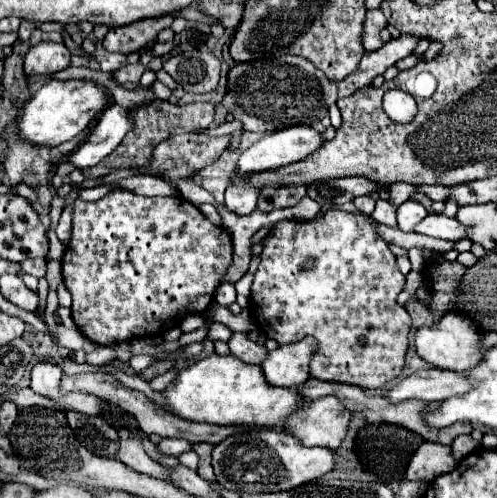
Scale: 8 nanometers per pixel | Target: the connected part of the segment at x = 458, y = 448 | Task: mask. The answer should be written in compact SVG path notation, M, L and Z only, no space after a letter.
M462 434L457 436L457 438L455 438L455 442L451 444L451 448L453 448L453 456L456 461L460 461L465 458L465 456L471 454L477 446L479 446L479 444L471 438L470 434Z

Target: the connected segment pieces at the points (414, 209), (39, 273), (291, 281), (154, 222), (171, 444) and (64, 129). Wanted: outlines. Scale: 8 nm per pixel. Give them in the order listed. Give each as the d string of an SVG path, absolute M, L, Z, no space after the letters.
M407 200L397 208L397 222L403 232L413 232L417 222L421 222L429 212L415 200Z
M35 258L35 260L25 260L23 264L23 274L33 274L37 278L45 276L45 258Z
M327 210L321 218L313 222L299 222L299 220L281 220L273 226L271 236L265 238L263 252L261 252L261 262L255 272L255 280L251 286L251 302L249 302L249 312L253 314L259 330L263 330L269 338L277 340L279 344L291 344L299 342L305 336L313 336L319 344L319 350L313 354L311 360L311 376L319 380L329 380L329 382L345 382L345 384L355 384L359 388L381 388L393 378L401 374L405 354L409 348L409 330L411 330L411 316L407 314L405 306L397 304L397 294L405 286L405 276L397 268L397 258L389 250L387 242L377 234L377 228L373 226L371 218L365 214L349 214L341 210Z
M113 190L97 202L83 202L77 198L75 210L73 210L73 236L71 236L69 246L65 248L65 254L63 254L63 282L73 296L73 306L71 306L73 320L83 336L87 336L89 340L93 340L101 346L109 346L115 342L129 342L129 340L137 340L137 338L161 336L163 332L179 326L187 314L201 314L213 302L215 290L221 284L221 278L225 276L225 272L231 264L231 256L233 256L233 244L231 244L229 232L223 226L211 224L199 212L199 208L193 206L189 200L185 200L183 196L149 198L149 196L137 196L127 190Z
M163 438L159 444L157 444L157 450L163 454L163 456L179 456L187 450L191 450L193 444L189 444L187 440L177 440L177 438Z
M49 80L23 108L19 118L21 138L31 144L45 144L45 146L59 146L65 140L75 138L83 132L89 122L93 122L99 112L107 106L107 96L97 82L91 80Z

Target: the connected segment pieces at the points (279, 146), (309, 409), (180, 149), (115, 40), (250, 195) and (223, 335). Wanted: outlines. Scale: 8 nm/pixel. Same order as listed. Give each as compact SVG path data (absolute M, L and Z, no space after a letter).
M291 126L289 130L277 130L263 136L241 154L237 172L253 174L305 160L309 154L317 152L323 142L323 134L311 126Z
M325 396L293 414L289 418L289 430L305 446L327 446L337 450L349 430L351 418L353 414L341 406L339 398Z
M181 134L181 136L173 136L173 138L167 138L165 142L159 142L151 154L151 162L149 166L143 166L139 168L141 174L151 174L151 176L165 176L167 180L171 182L177 182L181 178L189 178L193 176L195 172L199 172L201 168L213 164L221 152L229 146L231 142L231 136L219 136L219 138L211 138L207 134Z
M169 14L169 18L145 18L145 22L133 22L133 26L113 26L103 38L103 46L109 52L131 54L149 48L163 28L169 28L179 14Z
M231 182L225 190L225 208L237 216L247 216L257 206L259 192L245 182Z
M215 322L213 326L211 326L211 330L209 330L209 338L215 342L215 340L223 340L223 342L227 342L229 338L231 338L231 330L225 326L225 324L219 324L219 322Z

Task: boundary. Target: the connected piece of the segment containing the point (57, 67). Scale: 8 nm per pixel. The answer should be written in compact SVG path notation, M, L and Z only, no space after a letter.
M39 42L33 46L25 56L25 74L55 74L69 66L71 52L65 48L65 44L57 42Z

